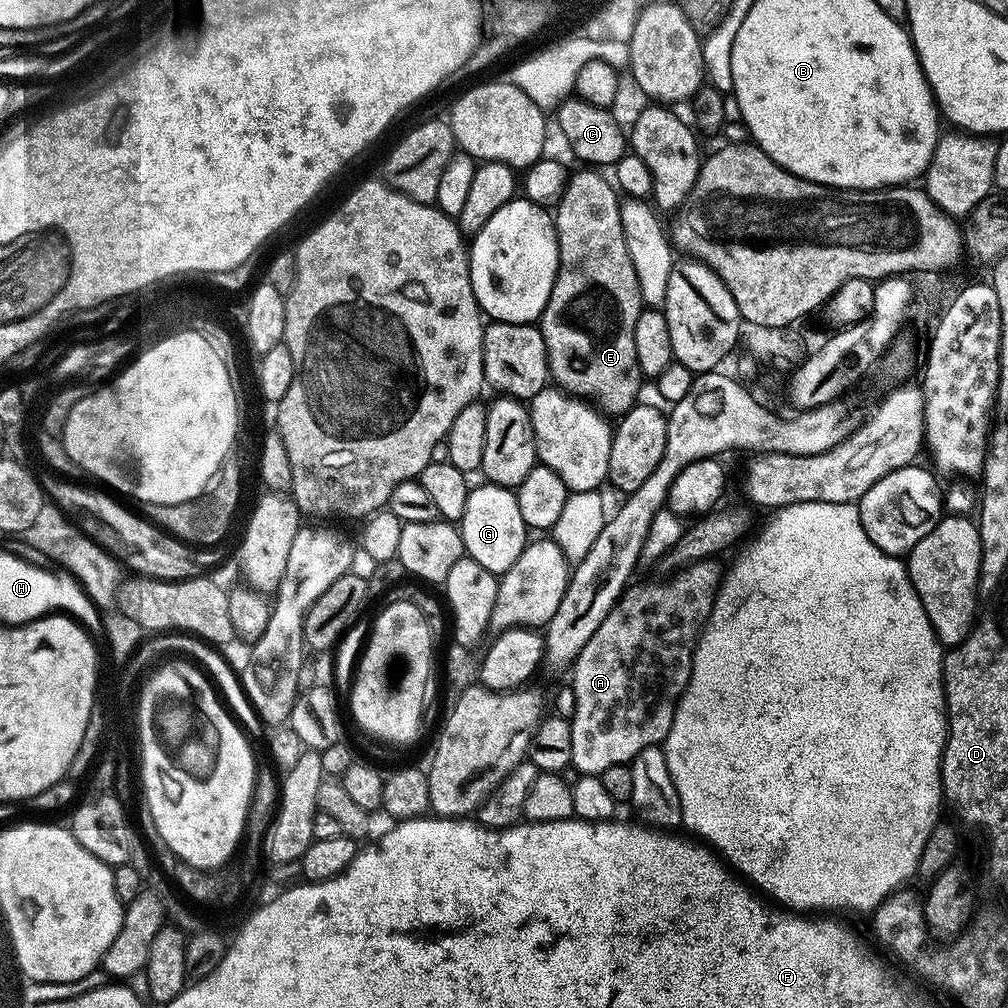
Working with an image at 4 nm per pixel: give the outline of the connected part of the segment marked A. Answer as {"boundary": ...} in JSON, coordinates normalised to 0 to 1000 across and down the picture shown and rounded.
{"boundary":[[[710,554],[691,556],[686,563],[676,564],[660,579],[623,581],[615,594],[601,609],[593,625],[589,626],[566,660],[565,680],[571,693],[571,704],[565,711],[566,761],[580,770],[594,770],[605,760],[626,759],[627,753],[642,742],[658,739],[669,716],[671,695],[681,685],[687,668],[687,654],[690,636],[694,634],[702,611],[716,578],[715,557]]]}

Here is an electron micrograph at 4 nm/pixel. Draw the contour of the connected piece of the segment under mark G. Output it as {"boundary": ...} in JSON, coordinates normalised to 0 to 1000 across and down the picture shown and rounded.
{"boundary":[[[483,478],[477,481],[477,484],[469,483],[465,487],[462,510],[458,510],[454,517],[456,532],[466,555],[474,558],[474,562],[482,562],[482,565],[498,569],[514,558],[518,546],[526,539],[526,525],[522,518],[518,518],[518,506],[514,506],[509,485]]]}

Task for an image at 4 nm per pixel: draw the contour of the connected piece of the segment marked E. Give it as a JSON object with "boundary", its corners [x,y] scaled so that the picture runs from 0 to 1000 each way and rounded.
{"boundary":[[[579,169],[583,171],[568,170],[563,176],[563,184],[558,192],[558,196],[550,207],[550,217],[552,219],[552,235],[554,236],[554,268],[552,269],[552,279],[548,285],[548,291],[544,297],[544,303],[540,305],[540,310],[536,313],[534,324],[536,330],[540,332],[540,338],[544,344],[544,363],[546,373],[557,386],[565,391],[570,391],[576,395],[588,395],[596,406],[601,405],[610,411],[618,411],[633,400],[631,393],[635,389],[635,364],[633,355],[629,347],[629,325],[633,323],[633,315],[637,309],[637,299],[635,297],[635,285],[633,284],[633,272],[629,272],[629,260],[625,260],[625,248],[621,248],[621,232],[617,232],[617,212],[615,211],[616,195],[613,188],[606,178],[598,175],[595,169]]]}

